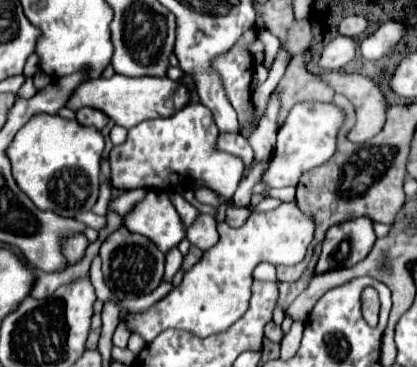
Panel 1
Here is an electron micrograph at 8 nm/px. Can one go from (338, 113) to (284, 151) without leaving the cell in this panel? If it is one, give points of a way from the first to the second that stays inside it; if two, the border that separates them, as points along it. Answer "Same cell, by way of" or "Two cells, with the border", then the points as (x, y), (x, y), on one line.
Same cell, by way of (313, 141)

